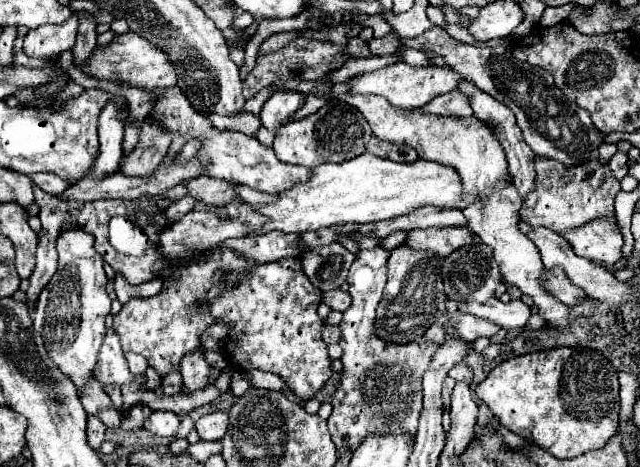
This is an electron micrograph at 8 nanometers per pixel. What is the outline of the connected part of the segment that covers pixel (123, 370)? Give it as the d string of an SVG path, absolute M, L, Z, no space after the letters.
M108 329L108 333L104 337L104 343L102 343L102 349L100 349L100 355L98 355L98 367L94 369L94 377L102 385L108 385L108 383L124 385L124 383L128 383L132 379L138 385L142 385L142 381L138 381L130 373L126 357L122 353L122 347L118 343L118 337L114 335L114 329Z

